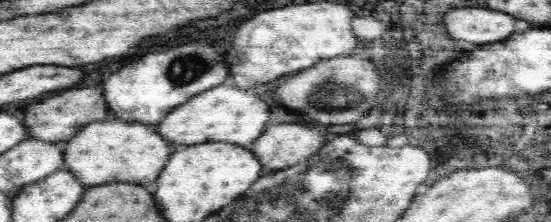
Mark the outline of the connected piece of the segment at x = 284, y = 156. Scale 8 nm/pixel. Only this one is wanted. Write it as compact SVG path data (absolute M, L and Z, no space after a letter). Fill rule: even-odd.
M299 120L296 123L278 124L268 126L258 138L258 142L253 142L252 152L256 158L262 162L264 172L282 170L305 161L316 154L327 143L326 137L314 124Z

